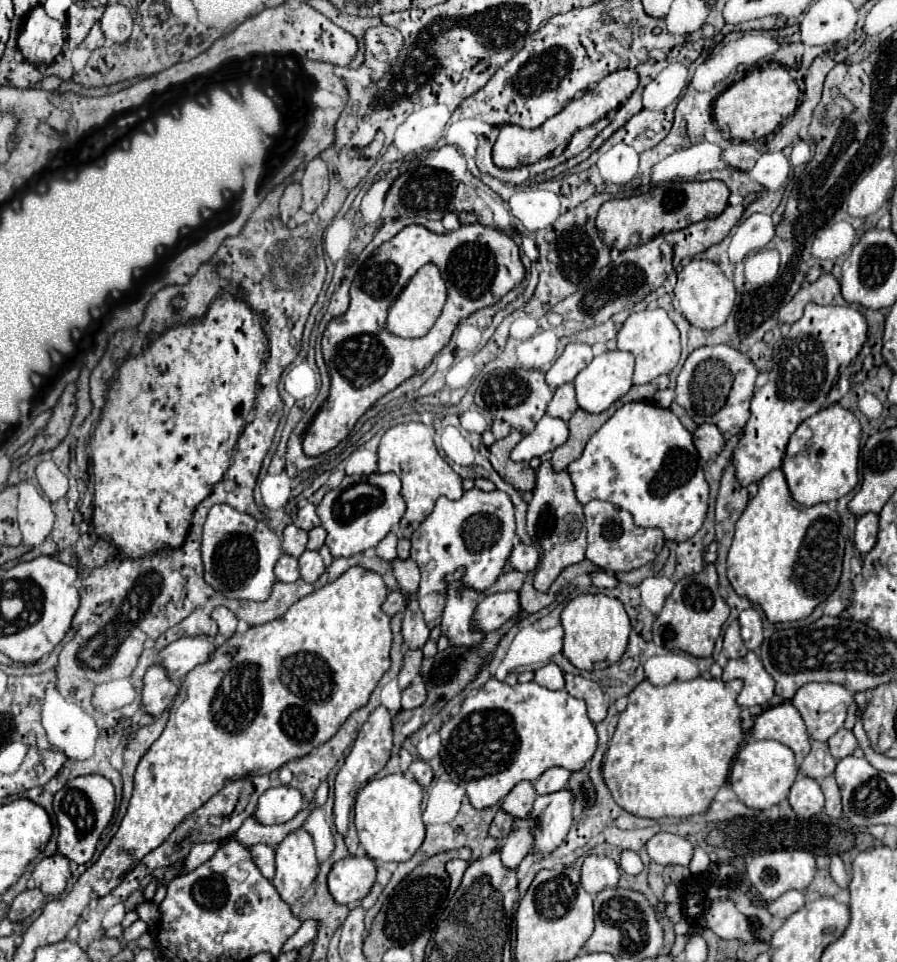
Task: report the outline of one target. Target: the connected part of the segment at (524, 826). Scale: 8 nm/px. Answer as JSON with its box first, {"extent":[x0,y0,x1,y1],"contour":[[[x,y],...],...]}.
{"extent":[501,819,533,869],"contour":[[[521,819],[521,821],[515,821],[513,825],[513,831],[507,835],[505,839],[505,845],[501,849],[501,861],[507,869],[517,869],[519,863],[525,859],[525,855],[529,853],[531,849],[531,841],[533,841],[533,835],[531,835],[531,829],[533,829],[533,821],[529,819]]]}

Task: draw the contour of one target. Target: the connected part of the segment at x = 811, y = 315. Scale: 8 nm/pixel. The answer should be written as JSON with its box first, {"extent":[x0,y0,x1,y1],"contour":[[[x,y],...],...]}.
{"extent":[733,303,867,485],"contour":[[[809,303],[799,321],[791,325],[779,353],[769,371],[769,383],[755,391],[751,399],[751,417],[743,429],[743,437],[733,453],[737,479],[741,485],[761,481],[769,471],[781,467],[785,445],[801,421],[819,413],[827,403],[831,387],[839,373],[861,351],[867,339],[867,321],[853,307],[815,305]]]}

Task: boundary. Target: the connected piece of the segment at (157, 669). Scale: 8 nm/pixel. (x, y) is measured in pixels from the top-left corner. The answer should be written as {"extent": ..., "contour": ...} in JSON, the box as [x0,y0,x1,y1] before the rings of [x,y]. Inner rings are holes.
{"extent":[143,665,179,717],"contour":[[[153,665],[145,673],[143,681],[143,707],[147,709],[147,713],[159,717],[175,701],[179,685],[165,677],[165,669],[161,669],[161,665]]]}

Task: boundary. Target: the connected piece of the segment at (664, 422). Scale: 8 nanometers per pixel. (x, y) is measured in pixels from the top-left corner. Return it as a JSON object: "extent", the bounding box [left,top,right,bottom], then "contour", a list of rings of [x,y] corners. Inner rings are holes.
{"extent":[567,401,709,541],"contour":[[[647,401],[627,403],[615,411],[615,415],[589,439],[583,455],[567,467],[575,485],[575,495],[581,505],[591,499],[609,501],[621,509],[627,509],[639,527],[657,527],[665,533],[665,539],[687,541],[703,525],[707,513],[709,485],[703,475],[703,461],[693,445],[693,435],[679,423],[671,409],[657,407]]]}

